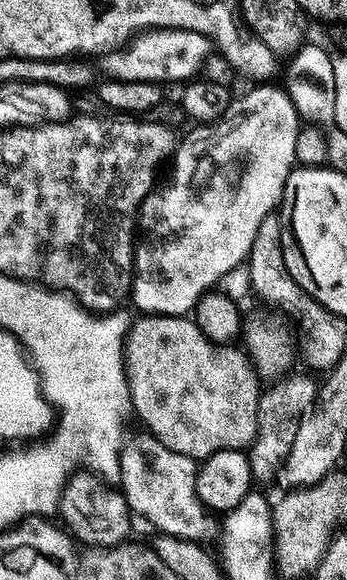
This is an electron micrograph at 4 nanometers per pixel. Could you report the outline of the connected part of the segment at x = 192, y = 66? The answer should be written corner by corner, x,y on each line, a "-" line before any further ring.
150,28
116,50
108,50
97,59
96,66
116,82
184,82
197,79
203,73
212,53
210,39
191,30
163,30

